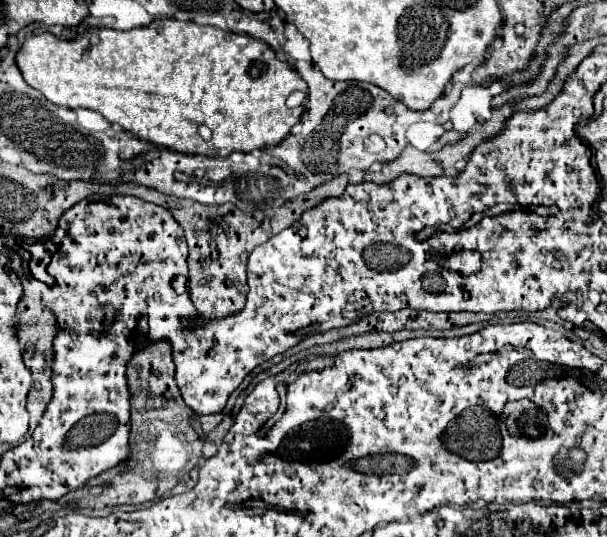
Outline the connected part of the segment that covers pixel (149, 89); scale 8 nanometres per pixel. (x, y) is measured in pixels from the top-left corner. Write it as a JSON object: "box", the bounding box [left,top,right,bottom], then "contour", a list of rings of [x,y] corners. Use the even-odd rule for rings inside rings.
{"box":[17,20,307,158],"contour":[[[155,20],[145,28],[127,32],[95,28],[75,40],[59,40],[45,28],[39,28],[25,38],[23,48],[17,52],[17,66],[25,82],[57,106],[95,110],[107,122],[119,124],[137,138],[181,154],[221,158],[231,152],[275,146],[287,138],[291,128],[301,120],[303,108],[287,108],[285,100],[293,90],[307,88],[297,70],[279,60],[271,46],[261,40],[179,20]],[[203,130],[209,134],[203,136]]]}

